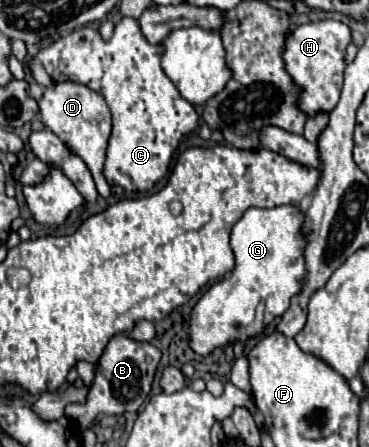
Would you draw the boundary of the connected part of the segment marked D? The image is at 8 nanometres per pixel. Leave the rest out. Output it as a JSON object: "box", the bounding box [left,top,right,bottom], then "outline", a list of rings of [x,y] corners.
{"box":[40,81,112,197],"outline":[[[72,81],[52,83],[44,91],[44,97],[40,101],[40,113],[42,113],[42,123],[52,133],[56,133],[88,165],[98,193],[102,197],[108,197],[110,185],[104,179],[102,167],[104,167],[104,155],[106,155],[106,145],[108,145],[112,125],[110,125],[110,111],[104,97],[80,83],[72,83]]]}

